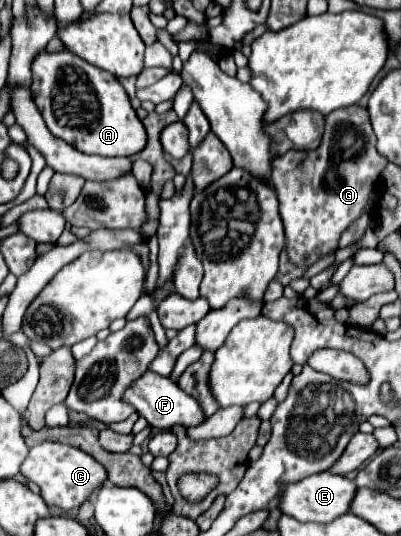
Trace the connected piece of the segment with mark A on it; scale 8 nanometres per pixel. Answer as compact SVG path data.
M41 52L33 64L33 100L53 136L65 140L79 152L95 156L133 156L147 146L147 132L137 118L127 92L115 76L99 70L73 52Z

